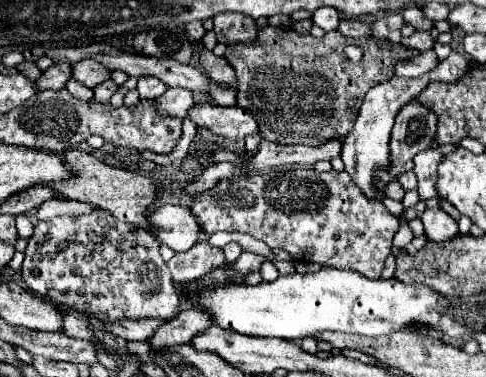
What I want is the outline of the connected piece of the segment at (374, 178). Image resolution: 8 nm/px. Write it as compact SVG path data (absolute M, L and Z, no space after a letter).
M452 52L446 60L438 62L438 66L420 76L420 78L390 78L386 82L376 84L374 88L368 90L368 94L364 96L364 102L360 106L354 130L344 138L342 142L342 162L344 162L344 170L350 174L352 182L360 188L360 192L368 198L368 200L384 200L386 198L386 184L392 180L390 178L390 132L394 126L394 118L398 114L398 108L402 108L408 100L412 100L414 96L418 96L432 80L440 80L440 82L456 82L460 80L468 70L466 58L458 52Z

